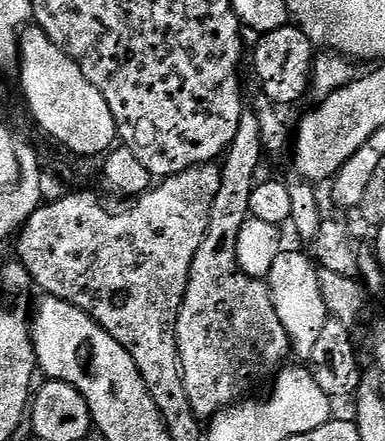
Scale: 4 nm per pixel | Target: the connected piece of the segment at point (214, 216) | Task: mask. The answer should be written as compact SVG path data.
M243 109L236 140L224 155L220 192L212 200L208 232L200 252L196 252L196 260L192 260L188 288L176 320L184 392L188 392L188 404L192 404L192 412L200 420L213 419L226 407L253 395L250 393L261 382L269 383L287 365L292 354L290 337L284 324L280 324L280 316L276 316L269 285L245 274L236 256L240 232L251 217L250 197L262 158L258 111Z

